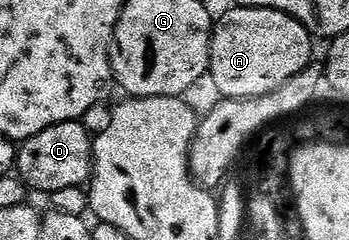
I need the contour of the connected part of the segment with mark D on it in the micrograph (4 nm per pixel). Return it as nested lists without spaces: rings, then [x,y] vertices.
[[[76,121],[49,126],[18,146],[16,174],[31,191],[42,189],[53,192],[69,186],[82,186],[84,180],[91,177],[92,134],[82,125],[81,121]]]

